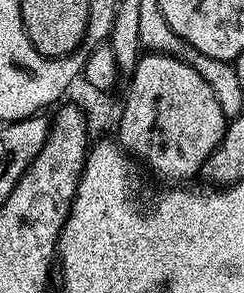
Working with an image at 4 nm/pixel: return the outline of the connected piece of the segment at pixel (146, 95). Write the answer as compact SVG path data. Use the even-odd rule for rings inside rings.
M160 53L142 54L128 82L129 96L126 97L125 108L121 111L121 146L138 160L141 158L151 170L173 179L169 181L184 180L181 179L184 175L196 176L203 161L211 157L215 145L221 143L227 126L219 97L215 97L213 87L207 85L207 81L203 81L203 77L199 77L199 73L195 73L193 66L184 59Z

